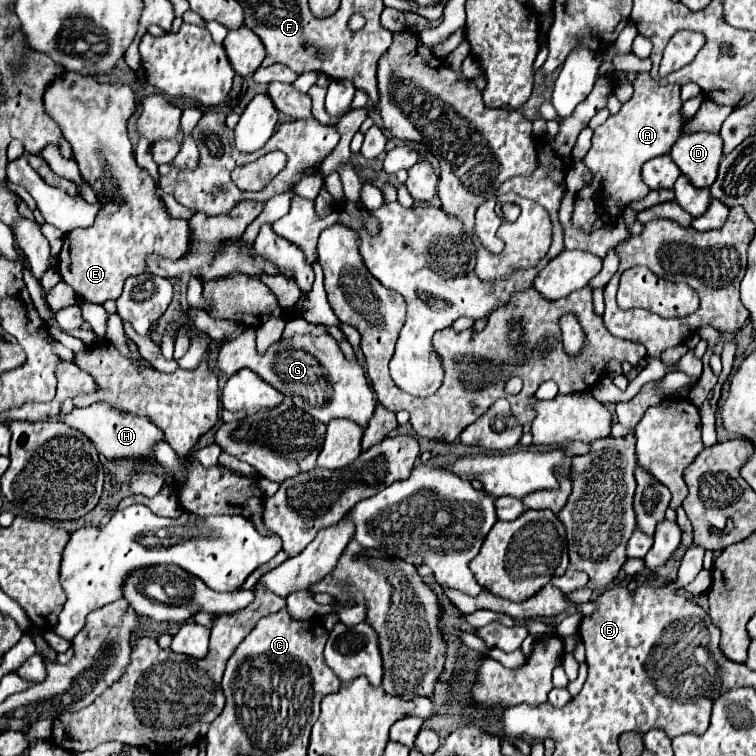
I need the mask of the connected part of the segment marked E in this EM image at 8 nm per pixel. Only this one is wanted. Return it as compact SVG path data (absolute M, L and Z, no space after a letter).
M67 73L65 79L53 81L45 93L45 109L55 119L55 123L61 127L65 139L71 143L75 161L79 165L79 171L83 179L91 185L91 189L97 193L97 201L101 203L101 209L95 217L95 223L89 229L75 229L63 239L63 249L59 253L59 271L67 285L73 287L73 291L91 303L103 303L107 299L119 299L123 291L123 283L131 275L143 273L143 259L149 253L157 253L161 257L169 259L181 259L191 251L191 227L187 219L175 219L169 215L167 207L161 201L161 195L157 193L159 187L155 179L143 171L135 157L133 157L133 145L127 137L127 121L137 109L137 97L135 89L141 87L143 81L139 79L135 85L131 83L97 83L95 77L83 77L79 73Z

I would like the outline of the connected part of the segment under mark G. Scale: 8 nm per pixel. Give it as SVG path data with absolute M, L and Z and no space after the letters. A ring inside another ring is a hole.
M249 327L237 339L221 345L219 367L227 377L245 367L255 371L263 381L271 383L271 387L291 397L295 407L307 411L321 423L345 417L359 423L361 427L367 427L375 411L375 393L365 377L363 367L357 363L357 359L347 359L341 353L337 341L329 335L293 335L289 339L281 337L265 351L265 355L259 355L255 347L255 329Z

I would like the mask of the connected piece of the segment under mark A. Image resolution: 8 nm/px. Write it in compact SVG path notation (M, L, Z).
M641 73L633 87L635 93L627 103L623 103L621 111L595 129L591 149L583 159L593 173L593 181L583 187L575 199L573 225L587 233L603 227L595 225L601 219L609 217L613 223L631 201L643 199L649 193L649 187L641 179L643 163L667 155L687 123L681 115L683 101L679 99L679 85L659 85L649 77L649 73Z

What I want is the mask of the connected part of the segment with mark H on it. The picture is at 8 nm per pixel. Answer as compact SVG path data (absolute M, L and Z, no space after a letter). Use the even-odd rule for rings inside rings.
M93 403L83 409L73 409L71 413L59 413L59 421L67 423L69 427L79 429L83 435L87 435L99 453L103 453L107 459L119 459L119 457L151 457L151 447L155 441L163 441L161 429L147 419L145 415L131 415L121 413L119 409L107 405L107 403Z

